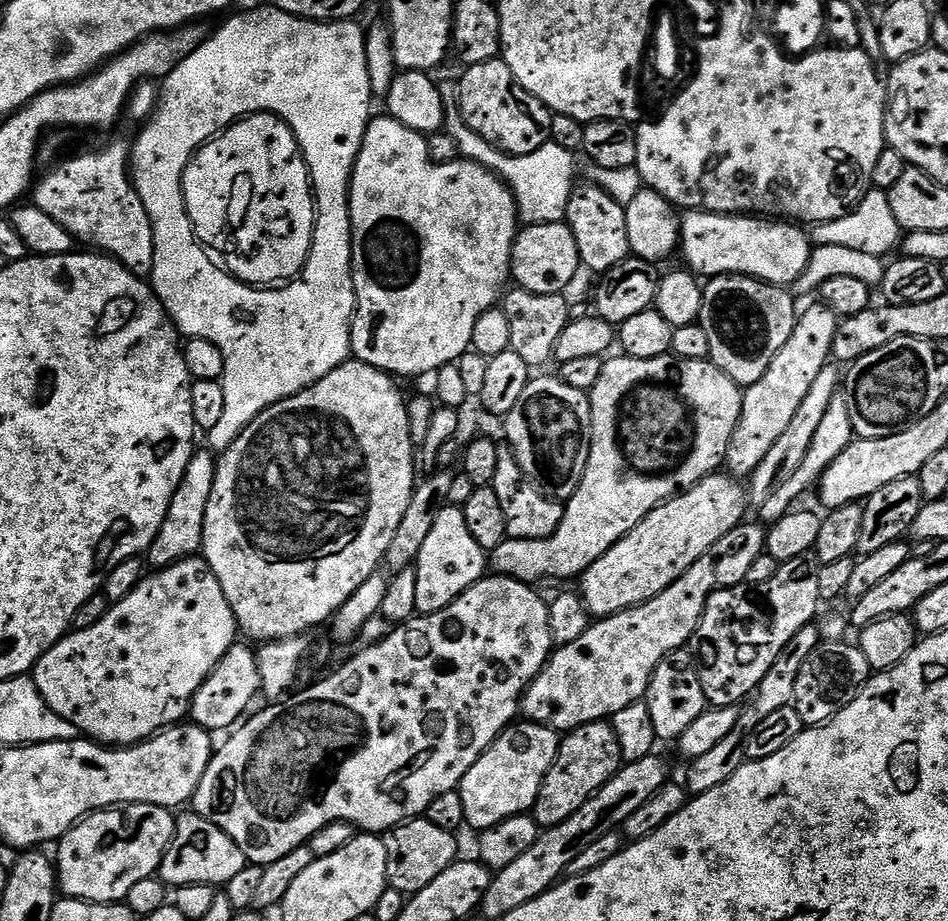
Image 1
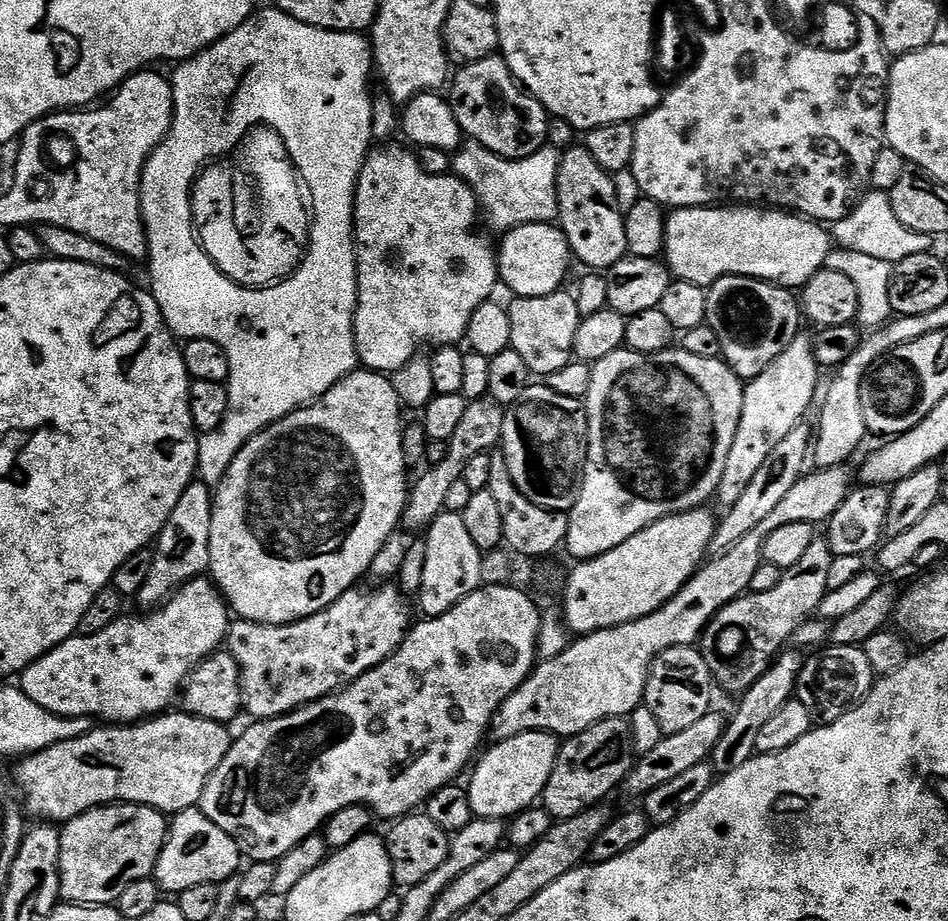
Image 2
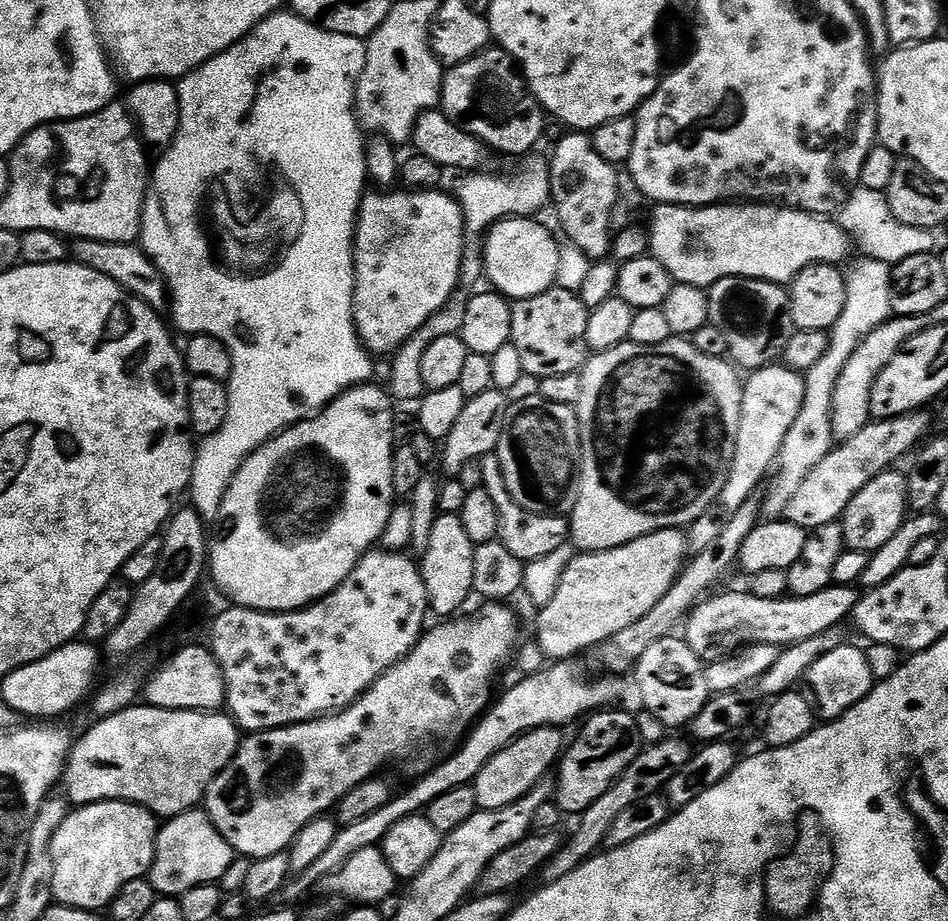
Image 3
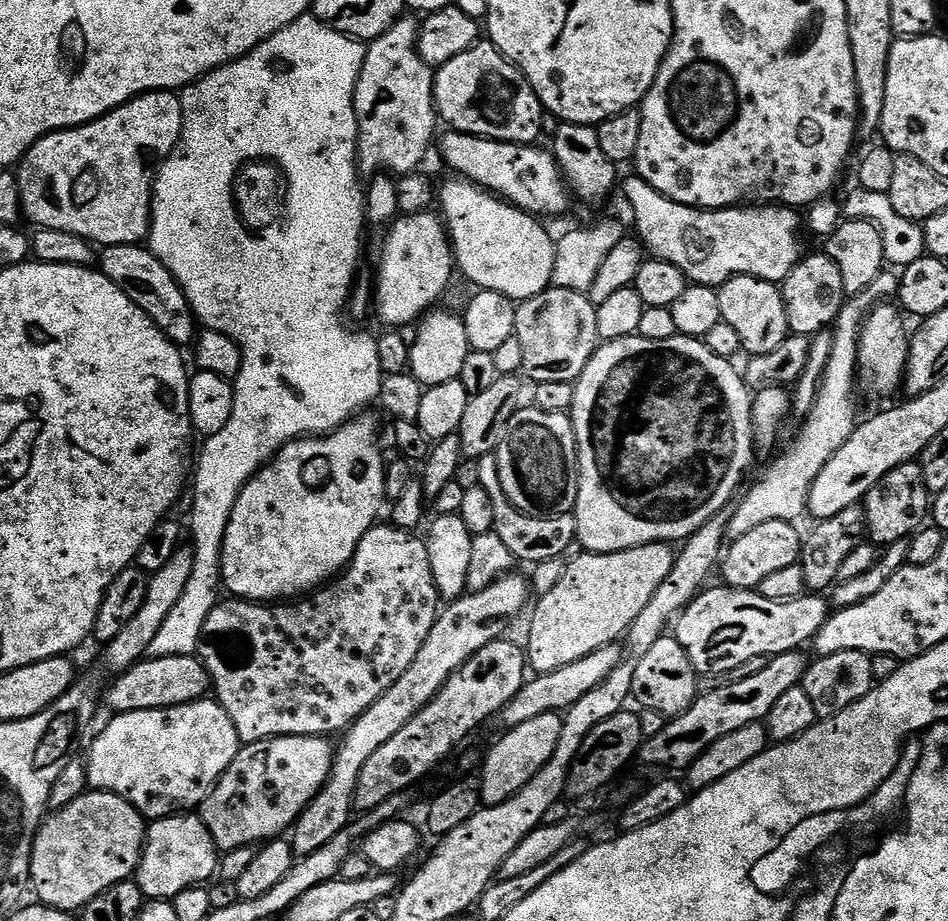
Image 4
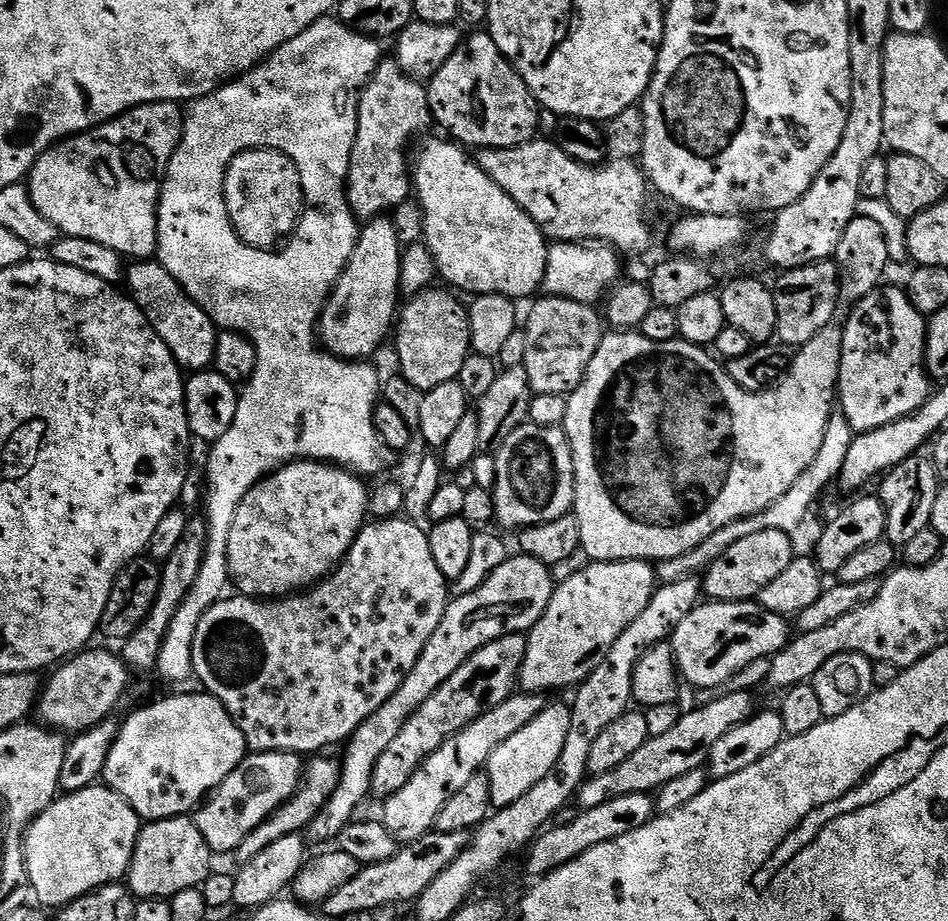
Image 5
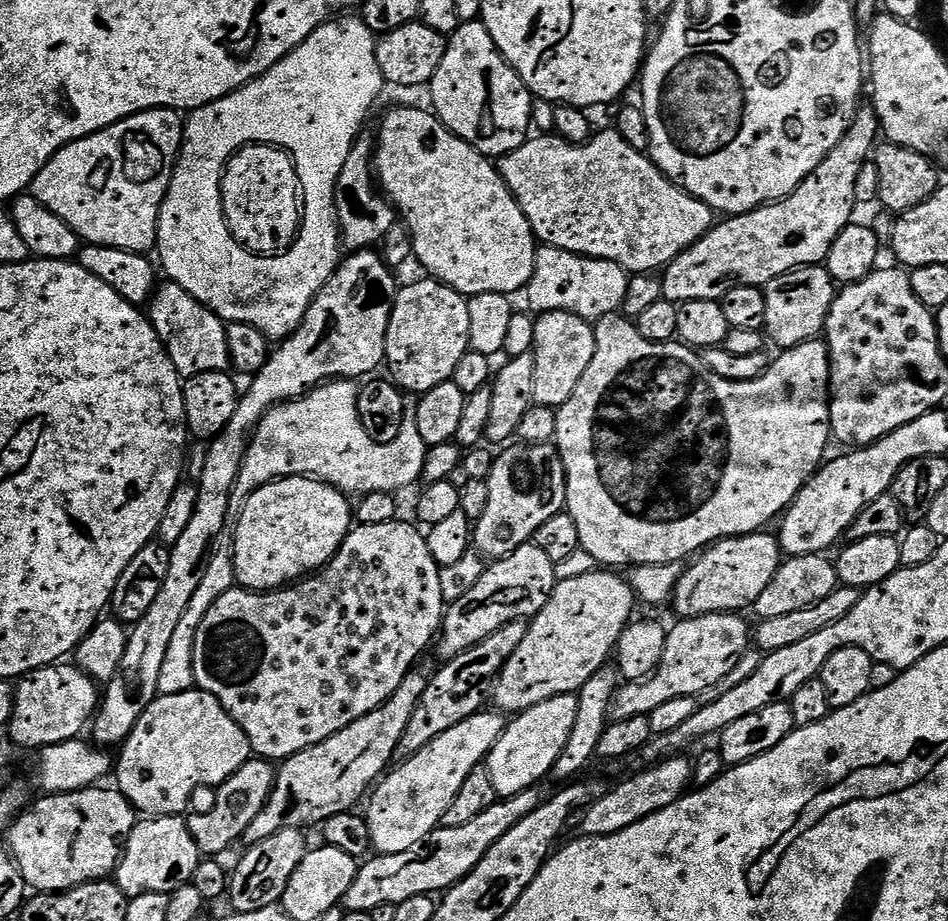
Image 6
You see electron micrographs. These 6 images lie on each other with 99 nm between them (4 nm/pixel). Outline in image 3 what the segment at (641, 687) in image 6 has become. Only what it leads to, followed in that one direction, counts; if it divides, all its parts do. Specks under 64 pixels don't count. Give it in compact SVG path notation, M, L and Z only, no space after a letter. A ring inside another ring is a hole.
M832 585L816 594L778 599L758 598L744 590L717 594L699 602L686 621L688 645L705 662L721 661L751 644L787 646L806 642L806 638L814 638L822 630L839 627L844 618L855 613L861 598L859 589L851 585Z

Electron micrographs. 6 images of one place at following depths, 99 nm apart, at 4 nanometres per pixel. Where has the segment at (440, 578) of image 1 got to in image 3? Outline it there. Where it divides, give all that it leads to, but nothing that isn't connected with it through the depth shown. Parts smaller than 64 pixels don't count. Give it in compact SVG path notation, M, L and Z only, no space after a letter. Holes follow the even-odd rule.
M442 514L434 522L434 534L430 534L430 546L422 557L422 571L426 590L428 591L428 607L440 618L452 618L473 595L474 556L477 545L470 542L466 529L462 526L459 515Z

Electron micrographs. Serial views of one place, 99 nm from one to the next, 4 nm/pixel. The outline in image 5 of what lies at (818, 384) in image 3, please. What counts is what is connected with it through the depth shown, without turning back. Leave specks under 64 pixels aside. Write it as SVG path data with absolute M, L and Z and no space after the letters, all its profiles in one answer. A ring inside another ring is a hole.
M833 414L828 420L826 434L822 438L822 448L818 450L818 456L814 458L814 462L810 462L810 466L806 466L806 470L802 470L798 482L794 482L794 486L790 486L790 490L786 490L786 494L782 494L782 498L775 500L770 507L762 510L756 516L743 516L741 520L735 520L728 526L722 526L722 530L710 534L710 538L706 538L706 542L702 542L694 550L682 554L678 558L659 561L655 565L657 581L661 585L673 584L688 576L703 573L715 560L722 558L722 554L726 554L726 550L730 550L730 546L734 546L734 542L742 542L742 538L750 538L750 534L758 534L761 530L782 530L789 534L796 534L796 531L803 526L804 519L811 514L816 499L827 490L828 483L831 480L833 483L839 477L842 466L846 462L846 454L850 454L853 439L854 433L850 422L846 422L843 414Z

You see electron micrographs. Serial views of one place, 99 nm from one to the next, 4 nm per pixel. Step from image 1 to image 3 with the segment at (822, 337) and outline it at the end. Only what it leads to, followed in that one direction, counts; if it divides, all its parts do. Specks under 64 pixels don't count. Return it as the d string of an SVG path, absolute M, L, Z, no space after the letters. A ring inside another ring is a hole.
M777 362L769 364L767 368L755 369L749 376L752 377L743 381L742 418L726 486L720 497L686 528L688 547L693 553L706 550L706 546L714 546L734 514L738 514L738 510L742 510L742 506L746 506L746 502L757 495L756 491L761 491L777 463L782 442L786 442L786 434L790 434L790 426L794 426L802 410L802 398L806 398L803 375L792 368L785 368L783 363Z

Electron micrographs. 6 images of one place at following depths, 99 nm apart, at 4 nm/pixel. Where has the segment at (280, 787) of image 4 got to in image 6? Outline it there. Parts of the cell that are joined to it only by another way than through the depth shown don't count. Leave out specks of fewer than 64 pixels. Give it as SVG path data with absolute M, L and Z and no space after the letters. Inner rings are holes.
M259 758L248 759L243 766L232 775L225 784L215 789L216 801L209 812L200 812L197 816L187 817L188 829L198 846L198 850L208 858L216 858L231 846L235 840L239 841L244 835L246 826L258 818L262 806L272 793L276 781L277 769L267 760Z

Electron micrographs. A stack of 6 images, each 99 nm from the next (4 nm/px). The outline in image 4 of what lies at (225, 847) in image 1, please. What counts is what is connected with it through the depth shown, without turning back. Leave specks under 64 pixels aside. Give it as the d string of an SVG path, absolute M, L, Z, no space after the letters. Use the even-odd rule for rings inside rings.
M173 814L147 825L144 851L140 854L140 864L134 873L134 881L144 898L149 901L171 901L173 896L182 894L182 890L207 885L217 872L218 849L199 815Z

